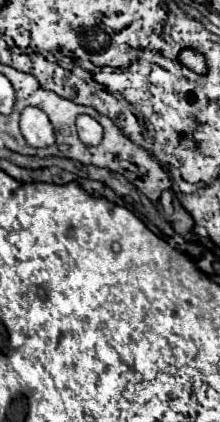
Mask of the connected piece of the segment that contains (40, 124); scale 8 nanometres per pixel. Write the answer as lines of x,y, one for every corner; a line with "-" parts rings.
25,107
19,119
21,135
31,147
49,147
55,143
55,133
47,115
37,107

